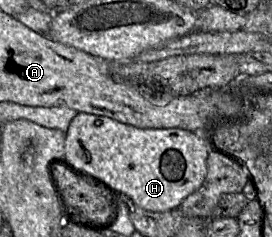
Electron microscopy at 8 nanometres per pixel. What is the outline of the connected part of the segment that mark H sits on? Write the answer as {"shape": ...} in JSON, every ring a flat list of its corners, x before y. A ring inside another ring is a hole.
{"shape":[[78,112,65,132,64,156,79,169,111,186,121,196,127,196,137,206,161,212,177,208,203,183,207,172,206,159,209,148,212,148,207,142,208,135,180,128,142,129,107,116]]}

